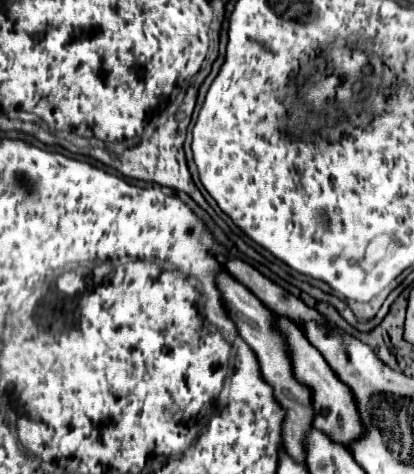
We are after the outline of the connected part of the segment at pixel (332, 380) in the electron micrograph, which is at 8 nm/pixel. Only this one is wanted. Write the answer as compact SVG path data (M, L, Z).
M278 318L278 326L286 336L288 350L292 354L296 380L300 380L304 386L312 390L312 400L316 404L314 428L320 428L320 432L328 432L328 436L332 436L336 444L344 444L344 448L350 448L352 440L360 440L364 432L364 424L360 424L360 414L356 412L356 400L352 396L352 390L346 384L342 384L342 380L336 380L336 374L328 368L328 362L324 360L324 356L320 356L320 352L312 348L308 338L300 328L296 328L296 324L292 324L290 320Z

